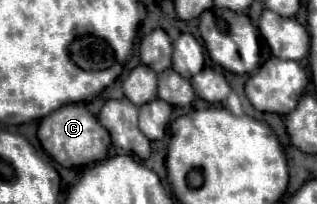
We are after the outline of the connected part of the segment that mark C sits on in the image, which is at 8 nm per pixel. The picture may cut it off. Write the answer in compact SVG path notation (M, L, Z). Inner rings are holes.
M66 104L48 114L46 118L42 118L38 128L38 140L42 148L64 168L100 162L106 158L110 146L110 134L104 126L100 126L96 116L86 110L84 104Z

